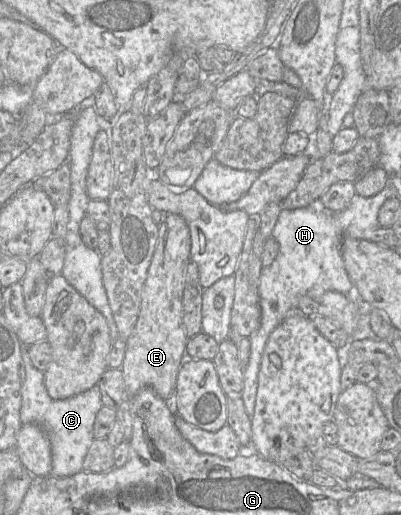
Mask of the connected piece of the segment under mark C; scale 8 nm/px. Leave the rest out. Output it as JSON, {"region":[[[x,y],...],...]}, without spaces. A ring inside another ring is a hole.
{"region":[[[21,343],[21,358],[25,366],[26,378],[21,386],[20,419],[23,425],[37,424],[47,434],[52,455],[51,475],[57,477],[72,476],[83,470],[84,458],[93,442],[96,415],[103,406],[100,388],[96,384],[89,390],[73,397],[54,400],[46,390],[44,372],[32,363],[28,346]]]}

